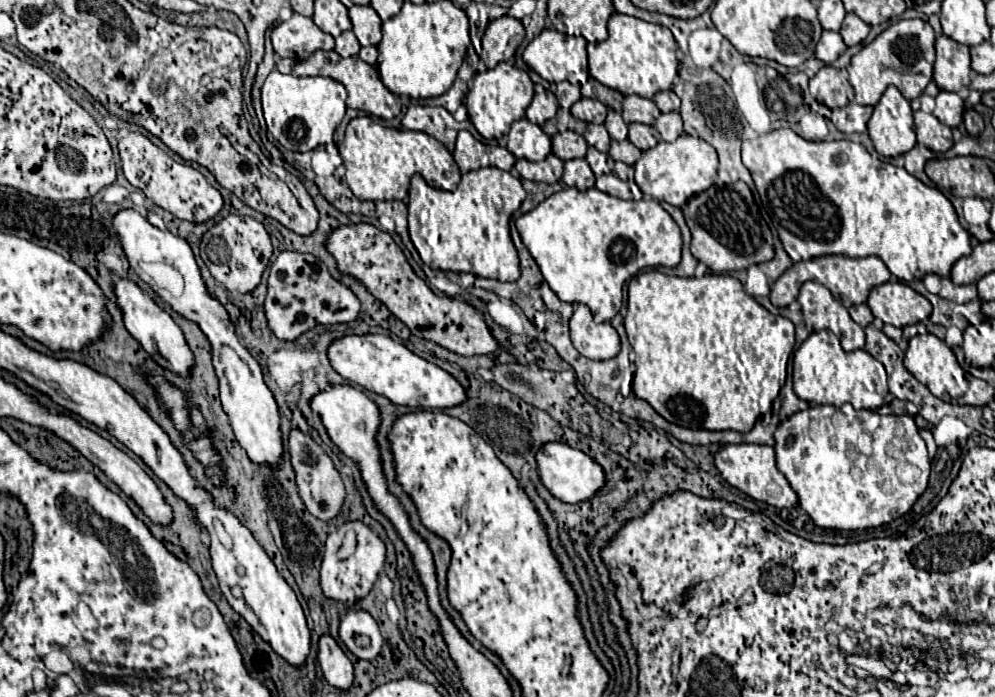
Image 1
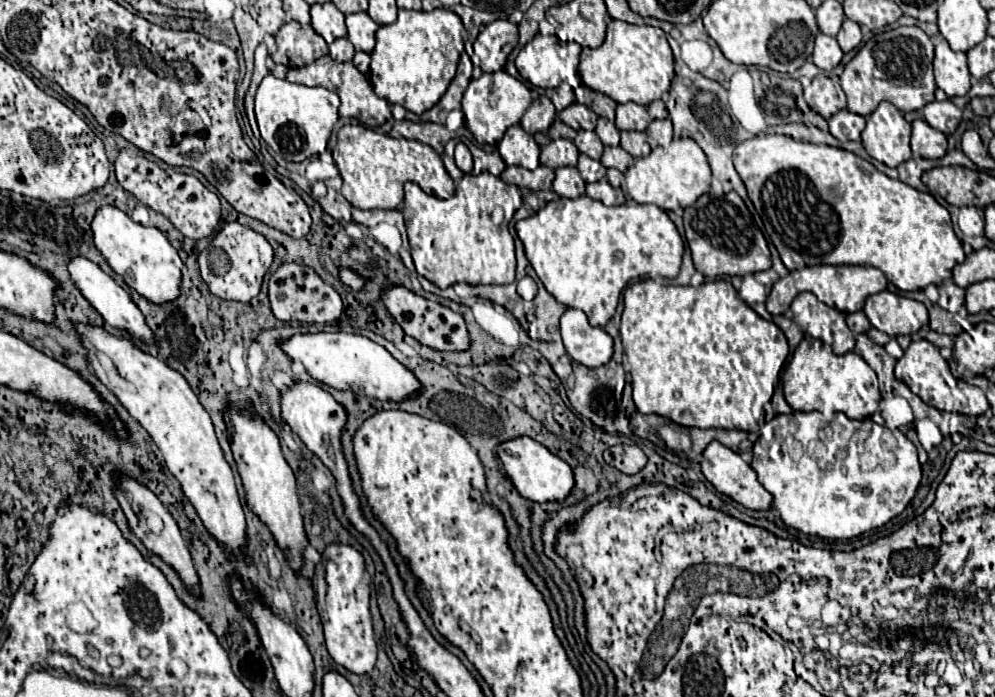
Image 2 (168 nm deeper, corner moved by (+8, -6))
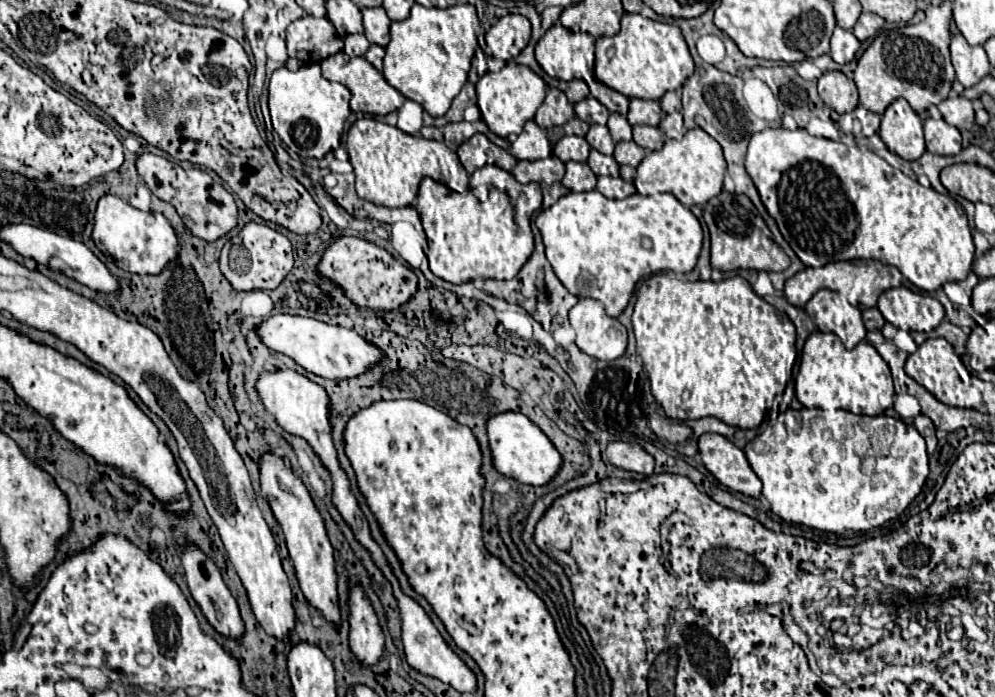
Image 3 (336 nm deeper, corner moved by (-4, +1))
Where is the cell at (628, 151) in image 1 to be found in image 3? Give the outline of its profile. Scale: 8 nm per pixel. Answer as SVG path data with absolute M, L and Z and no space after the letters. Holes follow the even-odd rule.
M619 141L615 145L615 153L613 153L615 161L619 165L631 165L637 167L641 163L641 159L645 157L645 149L639 147L635 141Z

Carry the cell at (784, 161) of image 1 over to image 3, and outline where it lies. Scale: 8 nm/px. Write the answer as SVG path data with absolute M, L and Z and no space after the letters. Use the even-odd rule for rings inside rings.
M763 129L749 141L745 169L769 215L777 221L781 235L805 267L821 267L831 261L877 259L895 265L903 277L923 291L935 291L947 281L961 281L971 271L975 245L965 209L953 197L941 195L933 187L923 187L869 149L811 137L805 129Z

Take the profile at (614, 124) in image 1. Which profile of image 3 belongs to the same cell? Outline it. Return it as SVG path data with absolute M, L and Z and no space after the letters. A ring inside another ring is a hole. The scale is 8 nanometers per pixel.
M611 113L609 121L607 121L607 127L609 127L615 143L617 141L631 141L631 125L629 125L627 117L623 117L619 113Z

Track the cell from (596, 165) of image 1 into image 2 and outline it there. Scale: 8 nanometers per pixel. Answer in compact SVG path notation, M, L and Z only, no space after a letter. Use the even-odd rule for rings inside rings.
M585 154L579 156L579 164L577 164L577 170L581 174L581 178L585 182L597 182L605 176L605 166L599 162L599 160L593 160L593 158L587 158Z

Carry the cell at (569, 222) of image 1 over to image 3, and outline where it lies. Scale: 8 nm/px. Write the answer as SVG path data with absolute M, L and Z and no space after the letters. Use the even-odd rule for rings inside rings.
M597 189L567 193L555 205L541 211L535 225L541 231L547 259L567 291L601 301L609 317L623 313L641 277L659 271L693 271L703 243L697 217L671 193L655 197L634 193L621 201L603 197ZM581 281L587 281L587 291L581 289Z

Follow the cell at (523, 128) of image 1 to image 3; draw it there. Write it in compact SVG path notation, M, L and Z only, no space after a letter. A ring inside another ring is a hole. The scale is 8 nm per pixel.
M527 121L523 131L511 143L509 153L515 159L539 161L539 159L547 159L551 155L551 143L545 137L545 131L535 121Z

